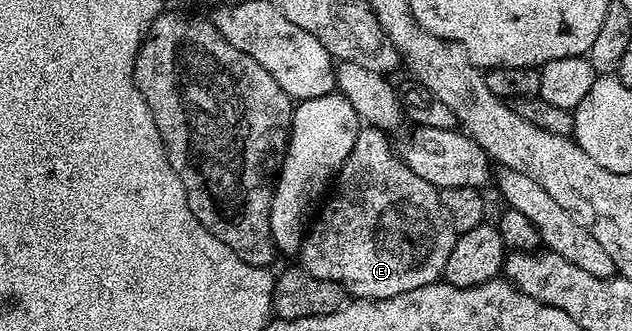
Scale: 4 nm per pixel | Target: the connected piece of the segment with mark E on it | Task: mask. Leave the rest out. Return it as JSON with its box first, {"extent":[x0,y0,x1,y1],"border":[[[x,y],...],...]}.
{"extent":[299,126,455,300],"border":[[[372,126],[362,127],[361,133],[355,138],[355,146],[351,150],[347,162],[341,167],[340,173],[336,177],[335,188],[337,184],[337,193],[333,197],[330,195],[324,201],[324,204],[326,203],[325,209],[322,210],[321,217],[314,224],[312,221],[311,227],[306,231],[305,241],[301,243],[299,253],[300,267],[307,269],[311,274],[315,274],[315,278],[327,278],[331,282],[340,284],[346,293],[366,300],[391,298],[395,294],[406,292],[412,288],[438,283],[442,279],[447,266],[447,258],[451,258],[451,246],[455,239],[453,225],[449,223],[449,217],[445,215],[445,208],[438,200],[438,189],[433,188],[431,182],[423,182],[423,178],[419,174],[415,174],[415,170],[411,170],[411,166],[407,166],[405,161],[401,159],[395,144],[392,144],[385,136],[388,135],[382,129]]]}

